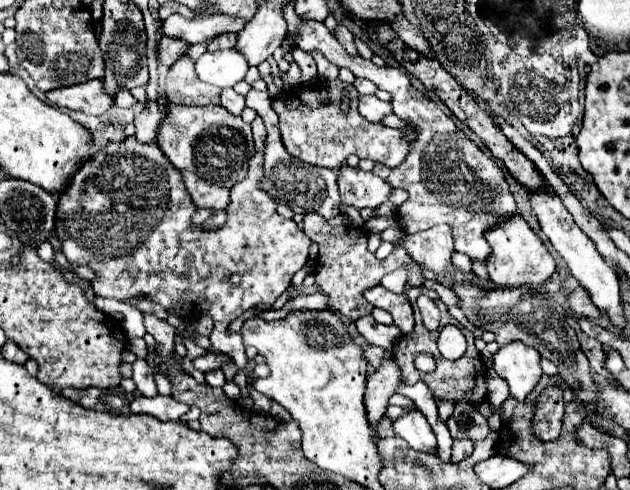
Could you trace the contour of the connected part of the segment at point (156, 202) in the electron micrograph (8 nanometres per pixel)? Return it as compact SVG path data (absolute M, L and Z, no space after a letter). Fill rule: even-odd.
M260 117L254 119L252 123L252 133L254 133L254 157L250 159L250 167L248 167L248 173L246 173L246 179L240 181L238 185L232 187L232 195L230 195L230 203L226 207L226 223L218 229L204 229L202 225L194 225L192 223L192 213L198 209L188 193L188 189L184 187L184 181L182 181L182 175L178 169L174 169L174 165L166 159L166 155L156 147L156 145L144 145L144 143L138 143L136 137L126 137L124 141L120 143L108 143L106 145L106 151L98 151L94 153L72 177L70 185L66 191L60 193L60 199L58 199L58 213L56 213L56 219L54 219L54 235L58 237L58 241L62 243L62 251L66 255L66 259L72 263L72 265L86 265L94 271L96 279L92 281L92 289L98 297L112 297L116 301L130 301L130 299L150 299L158 305L162 305L170 315L176 315L176 317L190 317L190 315L196 315L196 313L204 313L208 317L212 317L214 321L214 329L216 331L226 331L228 325L238 319L244 311L256 307L256 305L266 305L266 307L272 307L272 303L292 285L292 275L304 267L308 263L308 247L310 247L310 239L306 237L304 231L298 229L298 225L292 221L292 219L284 219L276 213L276 201L260 189L260 179L262 179L262 149L266 145L266 127L262 123Z

